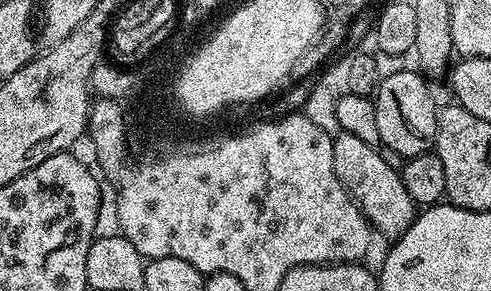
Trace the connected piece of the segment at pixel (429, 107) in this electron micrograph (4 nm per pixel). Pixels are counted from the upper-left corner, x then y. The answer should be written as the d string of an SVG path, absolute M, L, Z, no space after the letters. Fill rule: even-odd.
M407 67L398 73L382 77L372 97L376 111L376 128L380 130L380 142L383 146L387 145L392 152L399 153L402 159L434 149L439 106L434 105L434 97L426 84L427 78L421 72Z

